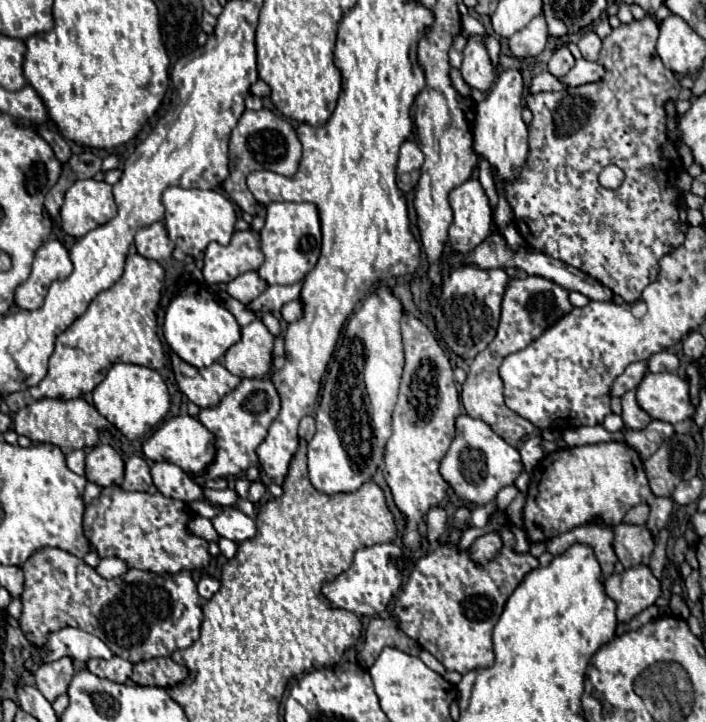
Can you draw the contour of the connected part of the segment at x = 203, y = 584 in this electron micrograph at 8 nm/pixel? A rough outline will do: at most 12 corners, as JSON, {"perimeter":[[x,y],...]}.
{"perimeter":[[201,577],[197,590],[203,599],[211,599],[219,589],[213,577]]}

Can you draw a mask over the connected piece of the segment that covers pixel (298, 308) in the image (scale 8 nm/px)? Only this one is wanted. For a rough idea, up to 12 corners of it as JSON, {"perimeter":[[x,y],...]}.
{"perimeter":[[299,299],[283,305],[281,313],[287,323],[303,317]]}

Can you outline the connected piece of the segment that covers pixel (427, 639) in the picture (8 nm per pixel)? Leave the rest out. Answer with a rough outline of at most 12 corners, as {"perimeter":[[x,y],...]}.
{"perimeter":[[443,539],[393,603],[399,629],[465,675],[493,665],[491,631],[527,571]]}

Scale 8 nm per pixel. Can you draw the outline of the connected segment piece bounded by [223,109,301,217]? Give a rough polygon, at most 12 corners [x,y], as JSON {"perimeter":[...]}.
{"perimeter":[[271,109],[245,111],[229,139],[227,195],[249,215],[261,205],[253,171],[293,177],[301,143]]}

